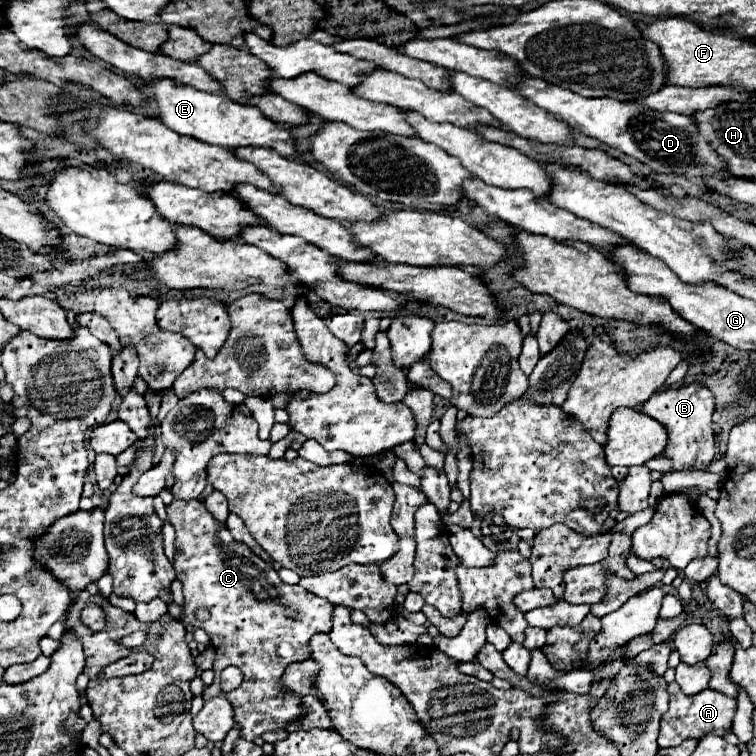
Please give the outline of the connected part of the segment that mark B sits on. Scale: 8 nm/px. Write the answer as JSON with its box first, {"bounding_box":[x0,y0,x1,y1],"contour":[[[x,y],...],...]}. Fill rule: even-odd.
{"bounding_box":[640,382,716,470],"contour":[[[692,382],[692,384],[658,390],[650,396],[650,400],[640,410],[668,428],[670,440],[668,440],[668,446],[664,448],[662,456],[672,458],[672,462],[674,462],[672,470],[706,468],[712,462],[712,458],[716,454],[716,442],[714,442],[714,430],[712,430],[714,396],[706,386]]]}

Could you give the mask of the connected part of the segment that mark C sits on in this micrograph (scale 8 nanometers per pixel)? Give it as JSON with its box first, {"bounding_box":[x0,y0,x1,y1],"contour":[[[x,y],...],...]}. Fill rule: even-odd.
{"bounding_box":[166,500,334,740],"contour":[[[174,500],[170,506],[166,506],[166,512],[168,512],[168,522],[176,530],[174,570],[176,570],[176,578],[184,584],[184,622],[206,630],[216,650],[216,660],[212,668],[216,678],[204,690],[202,698],[210,700],[214,696],[224,694],[220,688],[220,672],[226,666],[236,666],[244,672],[244,682],[236,690],[226,692],[226,698],[236,708],[234,718],[242,726],[242,738],[254,740],[268,730],[284,728],[288,722],[300,716],[300,698],[286,694],[278,686],[278,680],[284,674],[284,668],[288,664],[302,662],[308,658],[308,640],[314,634],[330,632],[334,606],[328,600],[318,598],[316,594],[310,594],[298,584],[296,586],[284,584],[278,572],[270,566],[270,562],[264,562],[248,546],[244,546],[242,542],[236,542],[226,530],[226,526],[218,522],[200,500]],[[200,606],[210,612],[210,618],[206,622],[200,622],[194,614],[196,608]]]}

